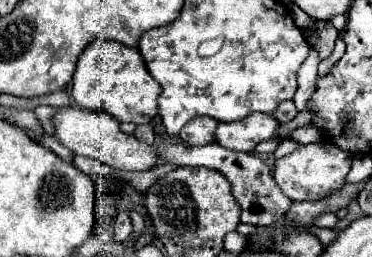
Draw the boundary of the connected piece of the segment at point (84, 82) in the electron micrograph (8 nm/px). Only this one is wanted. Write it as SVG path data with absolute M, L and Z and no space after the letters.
M96 38L78 58L72 80L72 96L84 110L94 110L118 122L148 124L158 114L160 84L150 76L138 48L124 46L108 38Z

